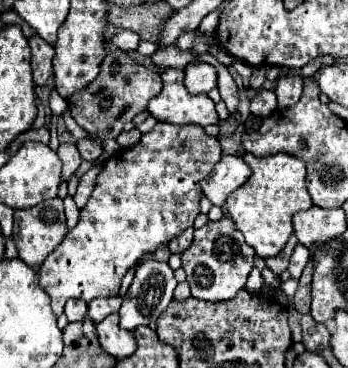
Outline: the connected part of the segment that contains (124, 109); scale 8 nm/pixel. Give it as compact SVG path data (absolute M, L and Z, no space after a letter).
M113 49L111 53L105 55L101 71L95 77L95 81L75 91L67 101L77 125L81 125L89 135L105 141L105 139L117 139L119 133L125 131L125 125L129 125L135 115L145 111L149 99L157 97L159 93L161 93L159 69L137 65L121 51Z

